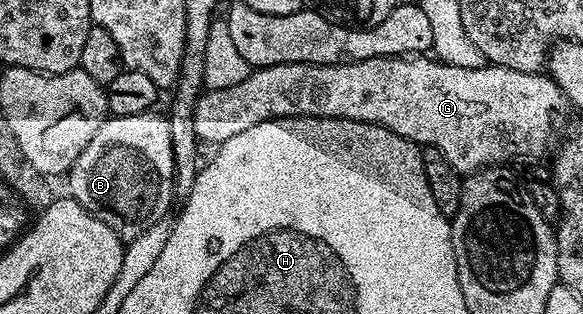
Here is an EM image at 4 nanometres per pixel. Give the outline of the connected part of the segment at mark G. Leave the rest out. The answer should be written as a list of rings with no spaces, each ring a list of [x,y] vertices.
[[[374,57],[373,59],[367,59],[366,61],[354,61],[353,63],[287,63],[286,65],[270,65],[269,67],[258,67],[249,70],[246,81],[239,81],[238,85],[232,85],[230,88],[214,89],[213,91],[205,90],[203,94],[201,94],[199,101],[196,103],[196,108],[192,114],[192,120],[194,121],[194,129],[196,130],[197,140],[199,140],[201,144],[212,143],[211,145],[219,145],[221,143],[225,143],[226,141],[230,141],[230,137],[234,137],[238,133],[243,133],[245,129],[250,129],[253,125],[258,125],[262,121],[270,121],[271,119],[298,119],[303,117],[305,119],[349,119],[350,121],[358,121],[359,123],[373,123],[374,125],[385,127],[394,133],[398,133],[402,136],[402,138],[408,140],[410,143],[427,145],[434,148],[436,151],[440,151],[446,162],[449,163],[449,165],[451,165],[458,173],[471,173],[473,171],[483,171],[485,167],[491,167],[493,165],[511,164],[511,159],[524,158],[532,159],[528,161],[539,160],[536,158],[538,158],[548,146],[550,146],[549,148],[553,146],[552,130],[556,127],[556,111],[562,110],[563,107],[566,107],[564,94],[561,93],[560,87],[554,80],[552,80],[551,75],[547,73],[522,73],[518,69],[506,69],[505,67],[493,67],[491,65],[485,65],[480,68],[458,68],[457,65],[443,63],[436,57]]]

